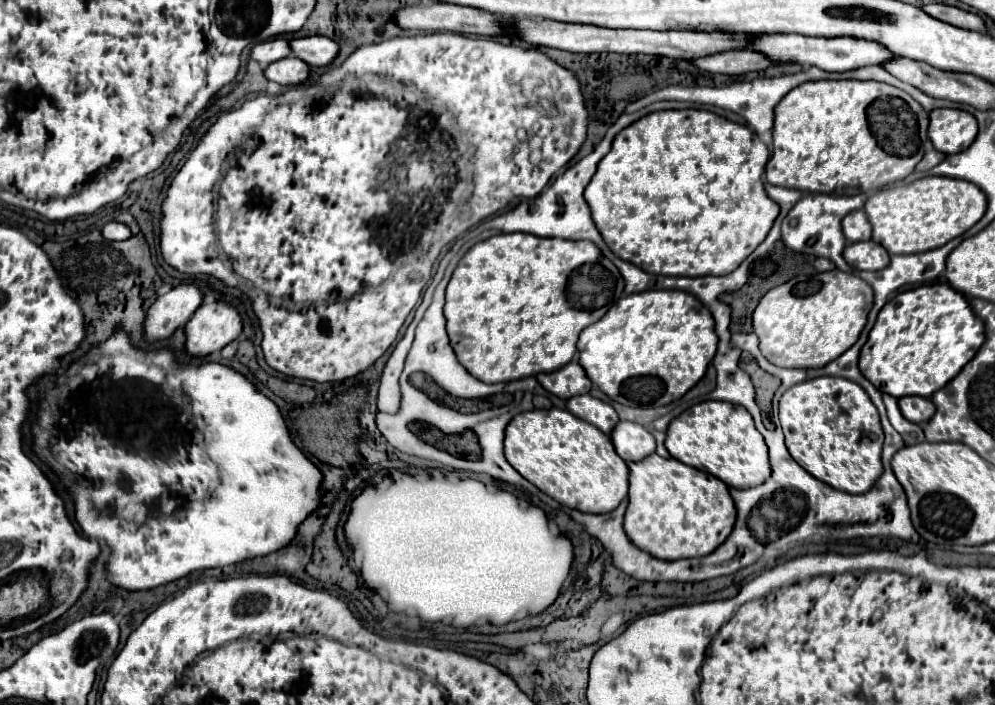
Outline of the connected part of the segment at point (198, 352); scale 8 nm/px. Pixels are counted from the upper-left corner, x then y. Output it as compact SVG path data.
M224 301L202 305L186 323L184 349L190 357L206 357L224 349L242 331L242 319L234 307Z

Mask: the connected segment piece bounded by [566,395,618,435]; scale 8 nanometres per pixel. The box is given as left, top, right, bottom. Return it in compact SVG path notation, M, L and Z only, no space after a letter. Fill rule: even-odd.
M578 395L578 397L568 399L566 409L572 415L592 423L594 427L598 427L606 435L610 435L612 427L618 423L616 411L608 403L602 403L600 399L592 397L592 395Z

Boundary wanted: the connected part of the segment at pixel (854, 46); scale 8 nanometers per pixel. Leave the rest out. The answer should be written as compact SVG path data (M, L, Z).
M776 33L776 35L754 35L748 43L748 49L762 53L764 57L770 57L774 63L802 63L802 65L814 65L824 71L850 71L866 65L880 65L884 59L894 57L888 49L884 49L878 43L862 41L862 39L850 39L850 37L836 37L836 39L824 39L824 37L806 37L798 33Z

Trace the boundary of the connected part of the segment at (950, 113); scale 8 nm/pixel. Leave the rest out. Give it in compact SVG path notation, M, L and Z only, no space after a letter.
M934 109L930 113L928 137L936 151L944 155L960 153L976 139L978 125L968 111L960 109Z

